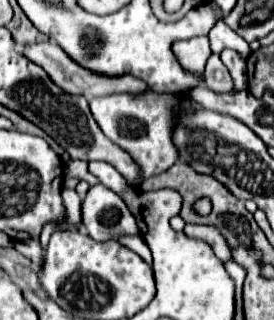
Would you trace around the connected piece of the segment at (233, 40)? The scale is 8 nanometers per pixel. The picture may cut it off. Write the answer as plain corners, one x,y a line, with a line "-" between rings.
222,20
214,24
208,38
210,38
212,52
216,52
216,54
220,54
224,48
234,48
234,50
240,50
240,52
244,52
248,48
248,44
242,42
242,38
230,26
226,26

